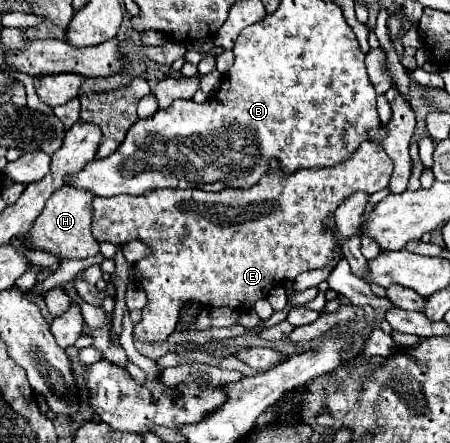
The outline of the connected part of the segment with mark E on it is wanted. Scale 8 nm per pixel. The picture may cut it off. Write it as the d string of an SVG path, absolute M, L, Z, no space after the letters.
M361 142L347 162L331 168L297 170L293 174L281 172L277 162L261 180L249 190L223 188L221 192L205 190L149 190L141 196L113 196L93 200L91 232L97 242L123 244L131 240L141 240L151 246L151 256L143 258L135 270L139 286L147 294L147 306L143 308L143 318L135 324L133 336L137 342L159 344L165 342L173 332L179 312L187 304L199 304L207 308L229 306L233 310L251 310L253 302L267 298L271 288L295 280L301 272L325 268L335 258L335 236L327 230L325 218L337 210L337 206L355 192L379 192L389 186L393 172L393 162L387 152L373 144Z

